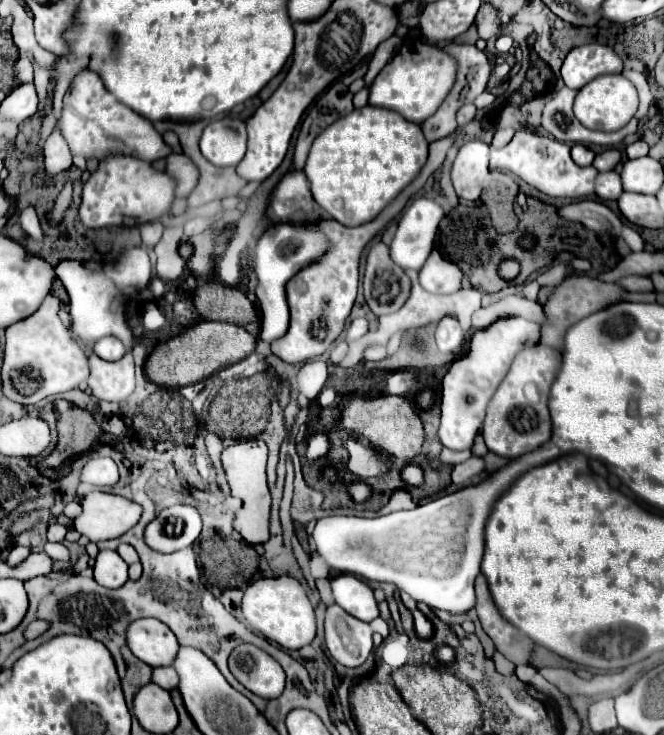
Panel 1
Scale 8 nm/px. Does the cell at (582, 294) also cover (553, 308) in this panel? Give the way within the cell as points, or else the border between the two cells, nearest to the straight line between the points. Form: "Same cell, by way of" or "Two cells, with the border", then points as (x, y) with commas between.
Same cell, by way of (568, 304)

